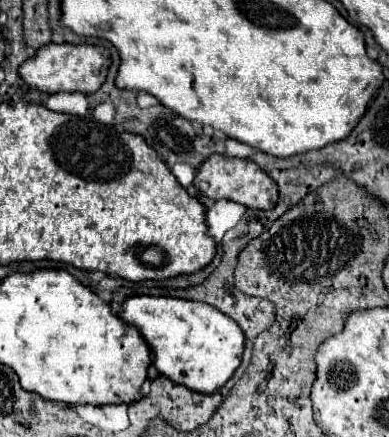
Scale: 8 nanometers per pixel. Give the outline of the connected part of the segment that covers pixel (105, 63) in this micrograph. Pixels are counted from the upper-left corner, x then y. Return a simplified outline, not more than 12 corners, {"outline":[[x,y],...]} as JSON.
{"outline":[[47,44],[21,64],[43,92],[101,88],[111,54],[101,44]]}

